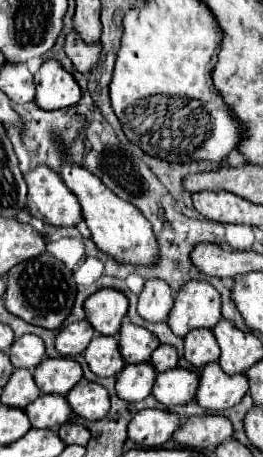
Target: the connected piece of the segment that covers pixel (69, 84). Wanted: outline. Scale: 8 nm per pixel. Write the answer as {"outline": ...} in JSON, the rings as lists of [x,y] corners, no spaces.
{"outline":[[[45,60],[35,72],[35,102],[43,110],[59,110],[81,100],[81,88],[59,60]]]}

